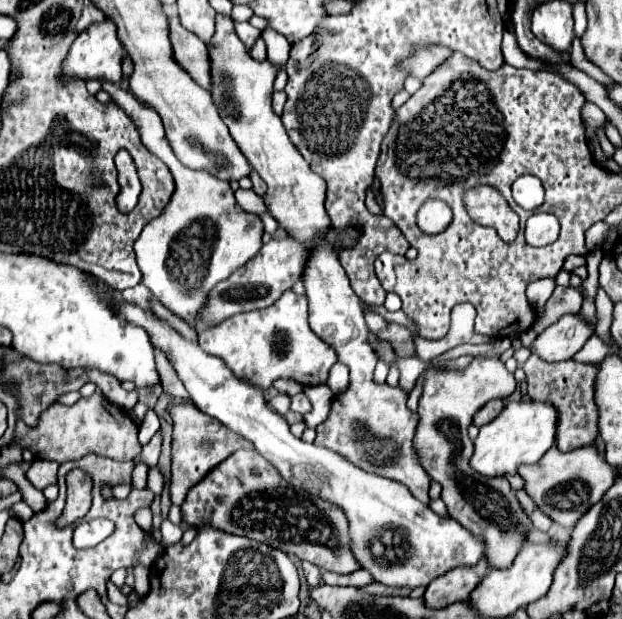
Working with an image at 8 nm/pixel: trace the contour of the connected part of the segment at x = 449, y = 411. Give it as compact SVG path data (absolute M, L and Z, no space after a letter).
M475 357L473 363L461 373L429 371L423 385L423 395L419 399L421 419L415 433L419 461L429 477L441 483L441 499L447 505L449 517L459 521L475 535L483 535L487 545L487 559L497 569L511 567L533 525L505 477L483 477L469 467L473 443L467 437L467 427L471 425L471 419L479 407L491 399L509 397L515 391L515 385L517 383L513 375L505 369L499 357Z

